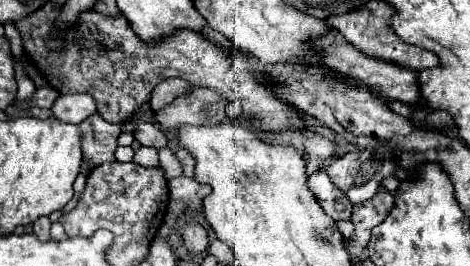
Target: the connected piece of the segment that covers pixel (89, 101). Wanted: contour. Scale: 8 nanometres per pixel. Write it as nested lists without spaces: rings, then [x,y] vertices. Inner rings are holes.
[[[80,92],[78,94],[62,94],[54,102],[52,112],[62,122],[80,124],[88,116],[96,114],[98,106],[96,106],[96,100],[92,98],[92,94],[80,94]]]

